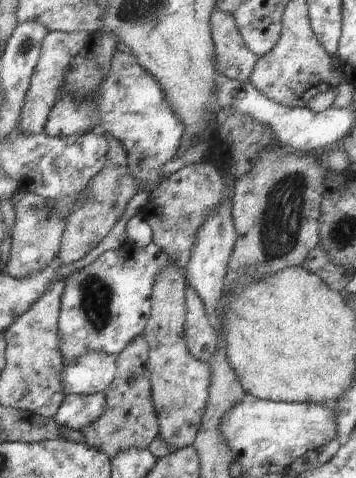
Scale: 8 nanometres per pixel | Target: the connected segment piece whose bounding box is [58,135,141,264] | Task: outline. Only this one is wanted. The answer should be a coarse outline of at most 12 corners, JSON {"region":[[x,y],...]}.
{"region":[[123,144],[105,166],[66,222],[64,264],[105,240],[141,190]]}

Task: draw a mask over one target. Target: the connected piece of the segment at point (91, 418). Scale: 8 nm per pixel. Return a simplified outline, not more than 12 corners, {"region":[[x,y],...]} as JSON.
{"region":[[104,392],[68,394],[54,419],[80,431],[100,419]]}

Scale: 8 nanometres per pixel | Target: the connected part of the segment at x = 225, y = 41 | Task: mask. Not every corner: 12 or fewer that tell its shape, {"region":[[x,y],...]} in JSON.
{"region":[[215,9],[210,24],[217,72],[249,82],[258,57],[234,17]]}

